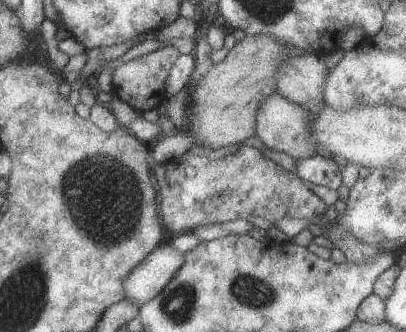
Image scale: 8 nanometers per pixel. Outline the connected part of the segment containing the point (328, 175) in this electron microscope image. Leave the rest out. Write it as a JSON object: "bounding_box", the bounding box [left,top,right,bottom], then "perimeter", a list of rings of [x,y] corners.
{"bounding_box":[294,154,342,190],"perimeter":[[[316,154],[311,158],[294,160],[296,169],[294,173],[301,179],[310,181],[317,185],[324,185],[328,189],[337,190],[340,187],[340,170],[342,167],[337,165],[332,157],[324,157]]]}

